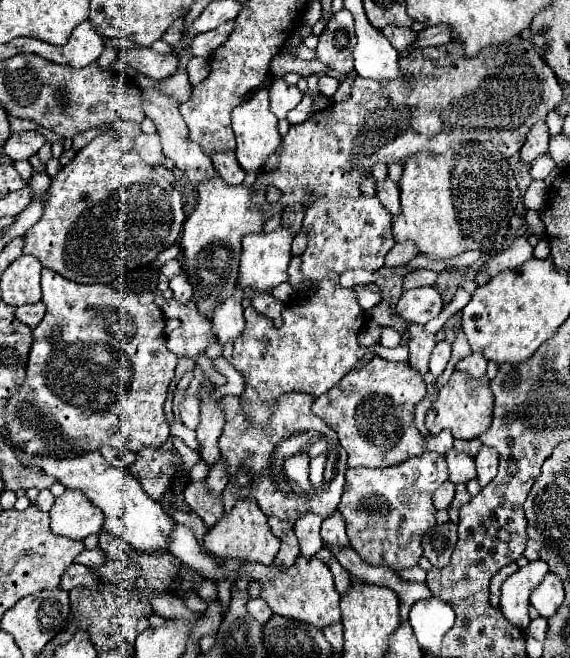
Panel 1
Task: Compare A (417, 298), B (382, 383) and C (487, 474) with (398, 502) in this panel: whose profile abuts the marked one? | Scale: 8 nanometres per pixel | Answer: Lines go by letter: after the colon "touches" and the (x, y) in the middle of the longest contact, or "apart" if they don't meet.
A: apart
B: touches (387, 465)
C: apart

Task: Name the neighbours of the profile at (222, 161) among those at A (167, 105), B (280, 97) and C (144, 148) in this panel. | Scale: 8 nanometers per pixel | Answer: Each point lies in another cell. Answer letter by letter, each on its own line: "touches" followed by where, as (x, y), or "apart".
A: touches (213, 166)
B: apart
C: apart

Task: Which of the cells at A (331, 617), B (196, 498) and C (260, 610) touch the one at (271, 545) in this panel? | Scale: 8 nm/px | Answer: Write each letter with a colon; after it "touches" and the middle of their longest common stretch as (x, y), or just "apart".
A: touches (259, 563)
B: touches (218, 522)
C: apart

